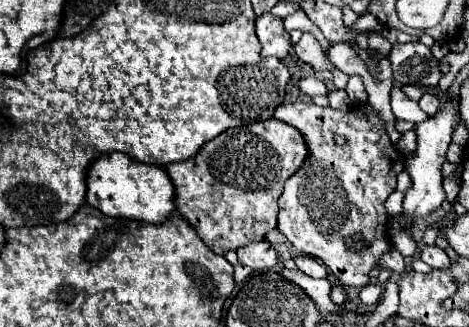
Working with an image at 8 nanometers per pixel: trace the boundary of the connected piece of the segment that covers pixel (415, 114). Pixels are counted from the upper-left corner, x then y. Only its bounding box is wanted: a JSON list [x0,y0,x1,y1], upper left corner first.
[390,87,428,123]

